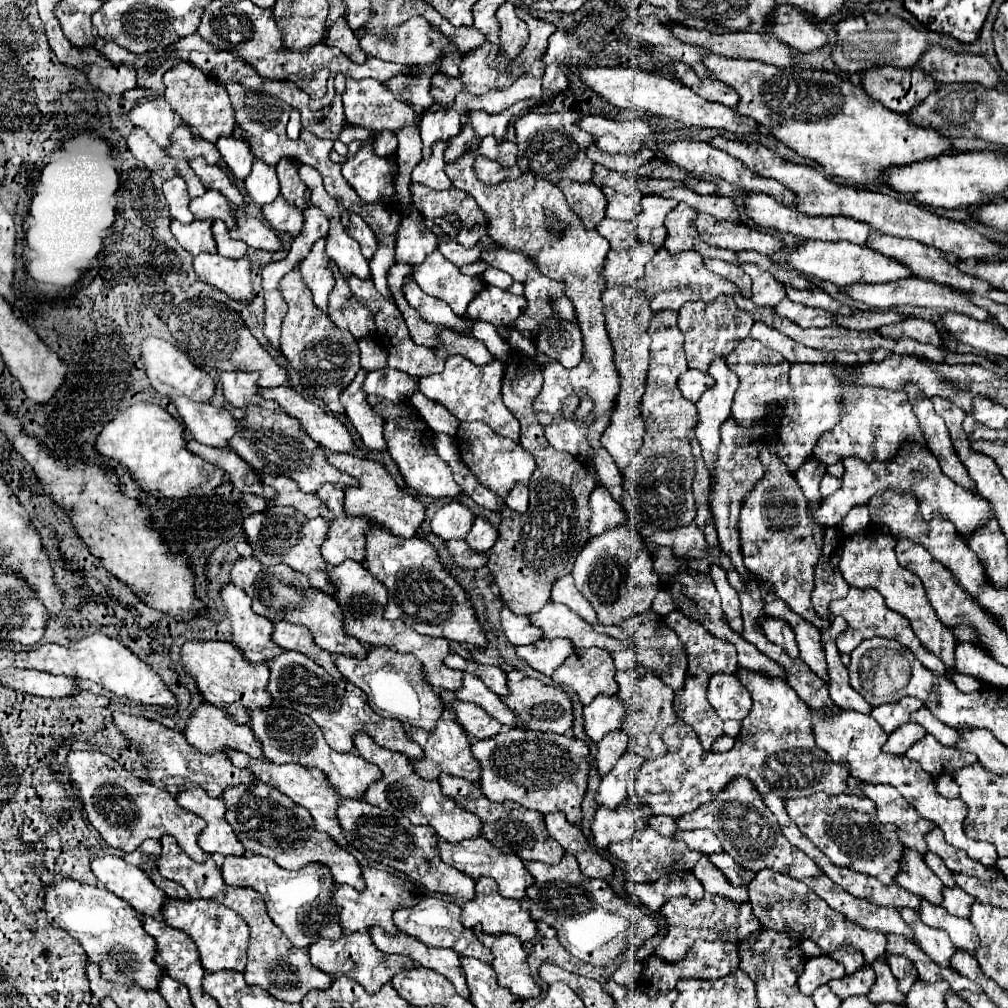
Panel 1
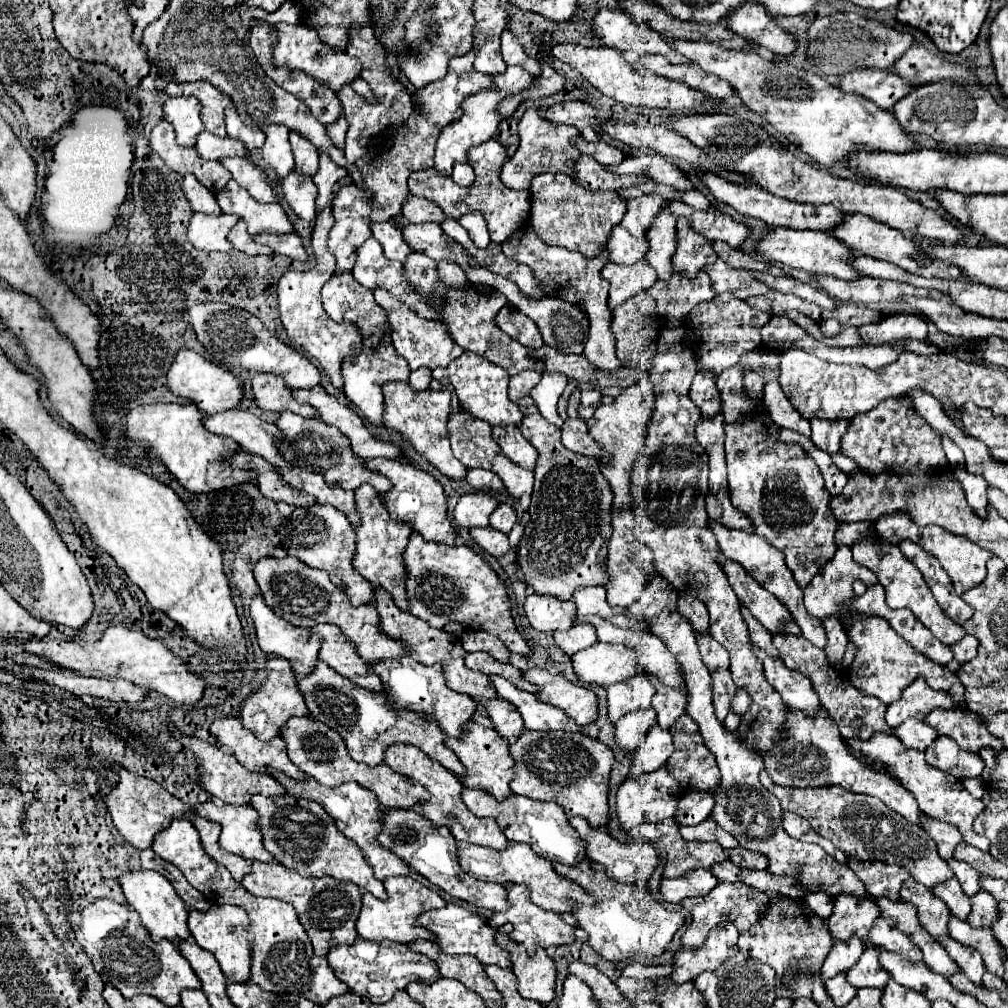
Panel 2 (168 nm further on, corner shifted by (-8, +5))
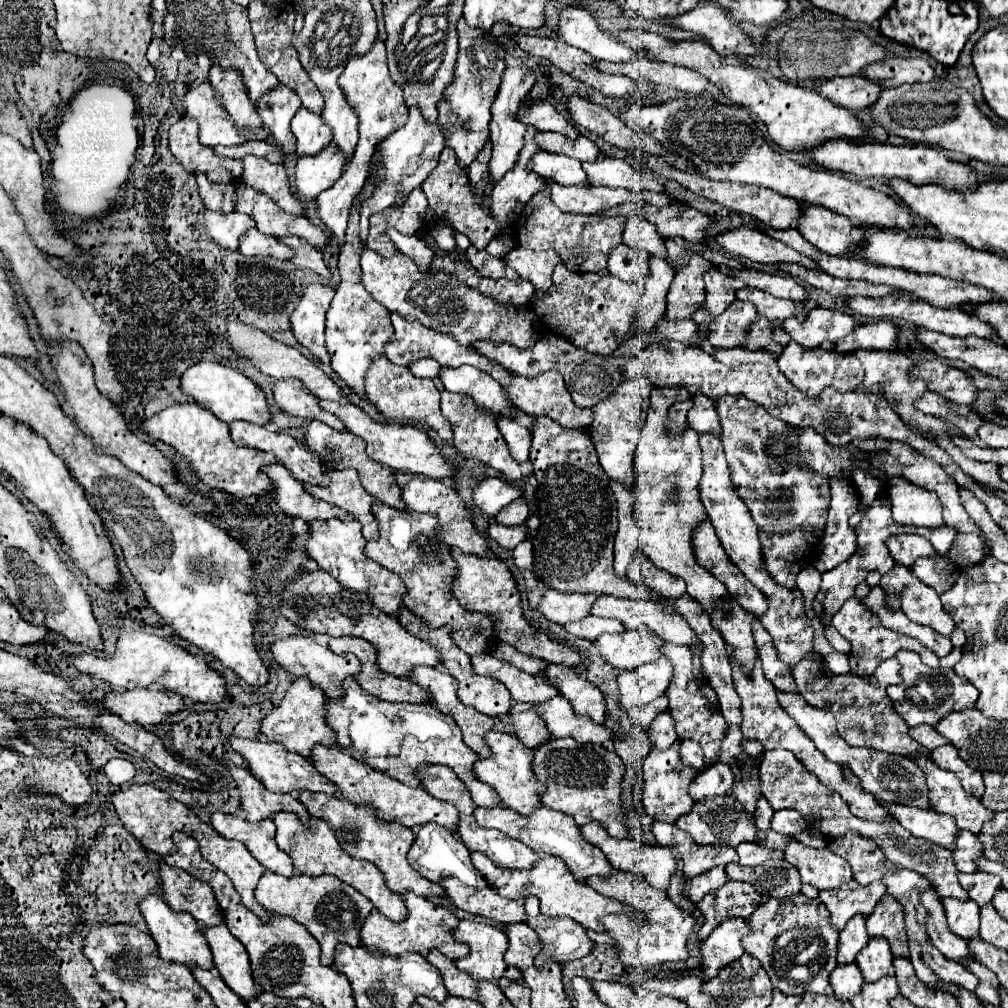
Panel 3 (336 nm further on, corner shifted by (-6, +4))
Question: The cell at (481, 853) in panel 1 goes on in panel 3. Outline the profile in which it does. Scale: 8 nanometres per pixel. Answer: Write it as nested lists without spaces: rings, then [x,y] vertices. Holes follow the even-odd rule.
[[[472,852],[472,864],[482,872],[482,876],[488,880],[488,884],[500,896],[512,898],[512,900],[520,900],[520,898],[526,898],[526,896],[536,896],[542,904],[542,914],[552,916],[552,918],[554,916],[568,916],[568,918],[576,920],[578,924],[582,924],[586,930],[606,932],[604,924],[600,922],[602,916],[606,916],[606,914],[628,914],[630,918],[636,918],[636,914],[632,914],[632,910],[628,910],[628,906],[624,906],[622,902],[600,896],[588,884],[576,882],[572,878],[572,874],[568,874],[568,866],[564,866],[564,862],[560,862],[560,858],[554,858],[550,854],[540,854],[540,862],[532,870],[498,868],[496,864],[492,864],[492,860],[488,856],[484,856],[480,852]]]

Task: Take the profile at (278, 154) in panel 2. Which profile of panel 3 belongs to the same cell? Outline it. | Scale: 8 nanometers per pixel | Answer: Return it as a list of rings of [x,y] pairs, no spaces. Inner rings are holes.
[[[284,84],[274,86],[270,94],[264,94],[264,98],[260,98],[258,114],[262,116],[264,126],[272,130],[272,136],[268,138],[268,142],[278,146],[284,154],[296,152],[296,138],[292,138],[290,120],[294,118],[300,106],[302,102],[298,94]]]

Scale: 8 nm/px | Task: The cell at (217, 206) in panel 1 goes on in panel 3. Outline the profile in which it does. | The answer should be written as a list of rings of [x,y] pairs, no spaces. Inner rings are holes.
[[[246,184],[238,188],[236,212],[244,212],[252,216],[262,234],[272,234],[278,238],[300,236],[318,250],[328,244],[328,234],[320,226],[310,222],[306,216],[286,214],[272,198],[252,190]]]

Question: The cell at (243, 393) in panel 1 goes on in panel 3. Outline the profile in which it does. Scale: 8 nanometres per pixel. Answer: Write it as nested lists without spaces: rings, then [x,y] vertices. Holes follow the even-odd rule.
[[[278,380],[274,384],[274,402],[290,416],[322,420],[324,424],[328,424],[336,430],[346,430],[342,420],[338,420],[334,414],[320,408],[318,398],[312,396],[310,390],[304,388],[304,384],[300,380]]]

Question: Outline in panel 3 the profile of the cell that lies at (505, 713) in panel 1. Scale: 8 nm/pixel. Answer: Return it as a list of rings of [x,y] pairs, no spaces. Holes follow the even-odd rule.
[[[556,696],[544,704],[536,704],[538,714],[546,722],[546,728],[552,738],[572,736],[580,744],[604,744],[608,740],[616,740],[616,734],[606,726],[592,722],[588,716],[576,716],[572,704],[564,696]]]

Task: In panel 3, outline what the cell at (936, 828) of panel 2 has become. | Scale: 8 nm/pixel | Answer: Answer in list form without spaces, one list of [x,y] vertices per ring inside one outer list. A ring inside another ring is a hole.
[[[962,830],[956,838],[956,850],[952,852],[954,856],[954,862],[956,862],[956,868],[960,872],[978,872],[976,870],[976,858],[982,858],[984,856],[984,846],[980,846],[978,842],[978,836],[972,834],[972,832],[966,832]]]

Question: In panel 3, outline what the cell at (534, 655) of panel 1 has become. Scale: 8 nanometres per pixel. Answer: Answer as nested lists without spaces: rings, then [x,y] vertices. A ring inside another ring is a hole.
[[[586,616],[580,622],[570,622],[566,624],[566,630],[574,636],[586,638],[586,640],[596,640],[604,632],[622,632],[624,626],[620,620],[612,618],[602,618],[602,616]]]

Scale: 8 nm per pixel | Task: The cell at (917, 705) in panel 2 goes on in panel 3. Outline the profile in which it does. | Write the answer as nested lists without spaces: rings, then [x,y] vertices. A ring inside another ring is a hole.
[[[898,650],[896,654],[902,670],[902,682],[900,684],[890,684],[886,688],[888,698],[892,700],[896,712],[908,722],[908,726],[920,726],[920,724],[930,724],[934,726],[934,722],[940,722],[940,718],[944,718],[944,714],[950,712],[960,712],[966,708],[972,708],[980,696],[980,692],[976,690],[976,686],[972,686],[972,682],[960,678],[952,668],[944,668],[938,666],[936,670],[924,666],[920,662],[920,656],[912,650]]]

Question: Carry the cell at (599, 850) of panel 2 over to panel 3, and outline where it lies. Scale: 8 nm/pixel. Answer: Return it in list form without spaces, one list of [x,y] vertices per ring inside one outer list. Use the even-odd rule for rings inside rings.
[[[590,822],[586,826],[580,828],[582,830],[582,836],[598,846],[606,860],[620,872],[630,872],[630,874],[636,874],[636,876],[644,876],[654,888],[662,888],[666,890],[670,886],[670,878],[676,874],[678,866],[676,866],[676,858],[674,854],[670,852],[670,848],[664,848],[664,846],[652,846],[652,844],[642,844],[642,842],[636,842],[632,838],[624,838],[624,840],[618,840],[618,838],[612,838],[604,826],[600,826],[598,822]]]

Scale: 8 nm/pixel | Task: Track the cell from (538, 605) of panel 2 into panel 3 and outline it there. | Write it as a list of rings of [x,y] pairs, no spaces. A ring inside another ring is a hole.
[[[548,590],[540,602],[540,612],[548,620],[564,626],[588,616],[588,610],[592,610],[592,602],[596,598],[596,594],[562,594],[558,590]]]

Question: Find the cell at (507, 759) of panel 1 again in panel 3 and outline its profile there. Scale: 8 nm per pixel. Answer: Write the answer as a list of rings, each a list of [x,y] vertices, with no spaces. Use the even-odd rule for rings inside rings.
[[[560,738],[542,744],[534,754],[534,772],[542,784],[546,784],[546,794],[542,794],[542,804],[546,808],[570,814],[578,826],[586,826],[596,820],[608,828],[614,838],[628,838],[628,816],[622,808],[622,778],[624,762],[616,752],[598,744],[580,744],[574,738]]]

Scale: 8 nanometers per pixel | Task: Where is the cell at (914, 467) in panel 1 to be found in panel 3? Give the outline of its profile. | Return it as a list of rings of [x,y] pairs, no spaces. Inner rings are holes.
[[[878,496],[872,504],[872,508],[866,512],[866,516],[862,518],[860,526],[856,528],[856,534],[858,534],[858,540],[856,540],[856,552],[852,554],[852,558],[848,558],[848,562],[828,570],[822,574],[822,586],[816,594],[816,598],[812,600],[812,612],[816,614],[816,618],[820,618],[820,622],[824,626],[830,626],[830,620],[832,616],[842,608],[842,604],[848,600],[848,598],[854,598],[854,590],[856,586],[866,580],[866,576],[870,572],[878,572],[878,574],[886,574],[888,570],[894,568],[894,558],[886,546],[886,540],[896,536],[896,534],[918,534],[918,536],[924,536],[932,548],[936,550],[936,554],[948,554],[950,550],[950,528],[948,526],[942,526],[942,528],[918,528],[918,526],[900,526],[892,520],[892,514],[890,514],[890,508],[886,506],[886,498],[884,496]]]

